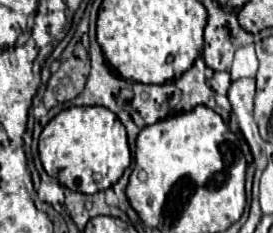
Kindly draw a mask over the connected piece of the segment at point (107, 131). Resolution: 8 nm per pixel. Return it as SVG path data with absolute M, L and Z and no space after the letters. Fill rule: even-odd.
M73 106L47 122L39 138L39 158L49 176L83 194L95 194L113 186L131 164L125 126L103 106ZM93 174L101 174L99 180Z

